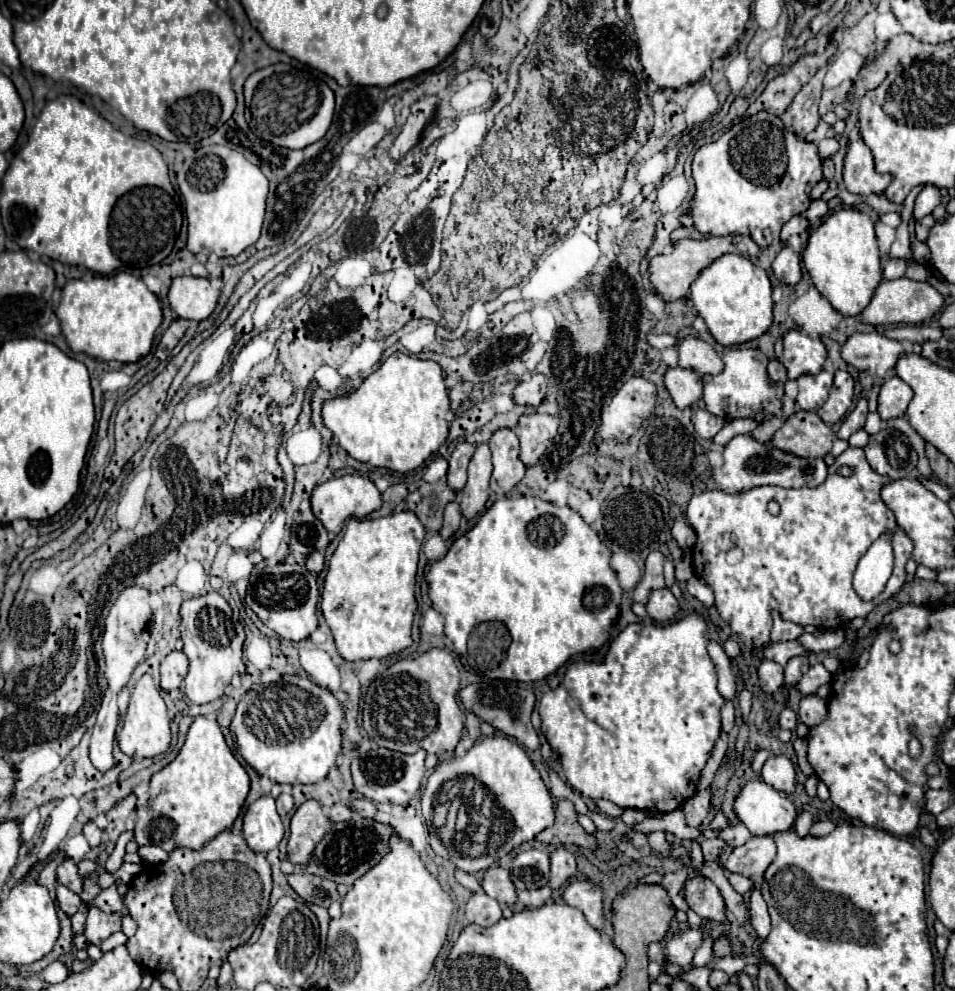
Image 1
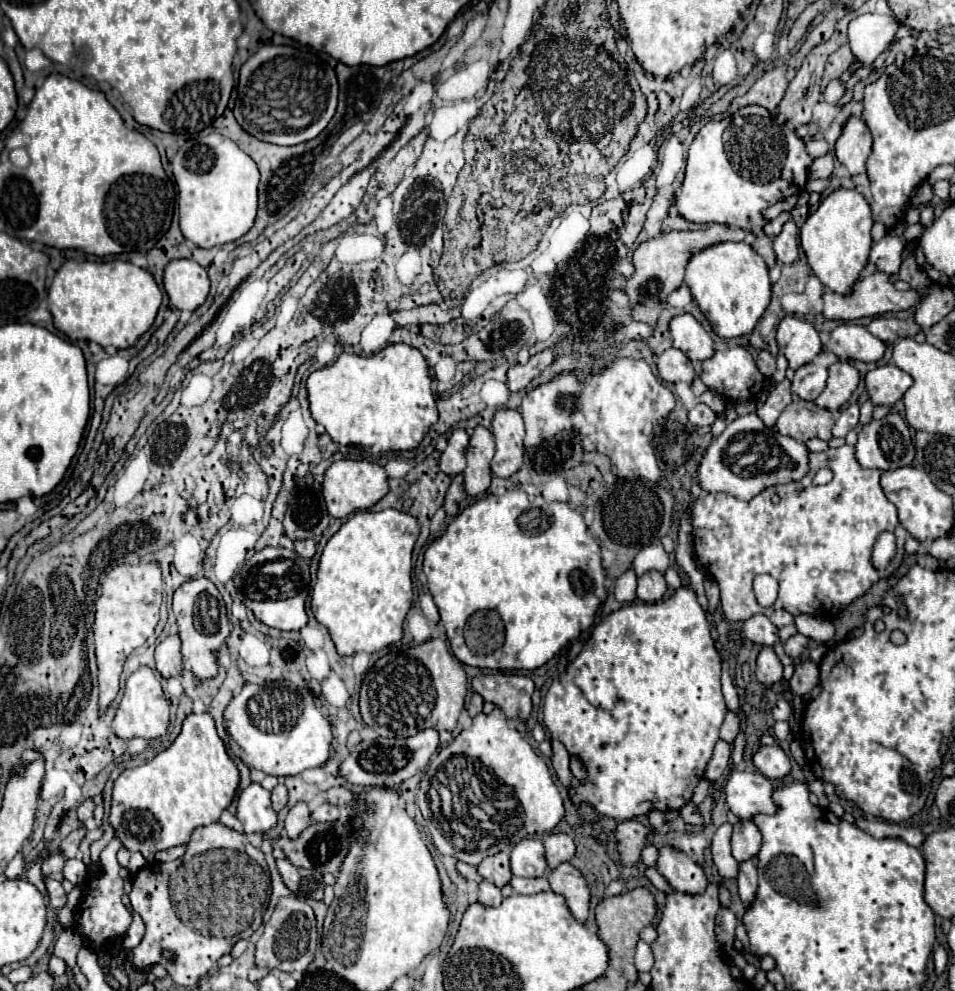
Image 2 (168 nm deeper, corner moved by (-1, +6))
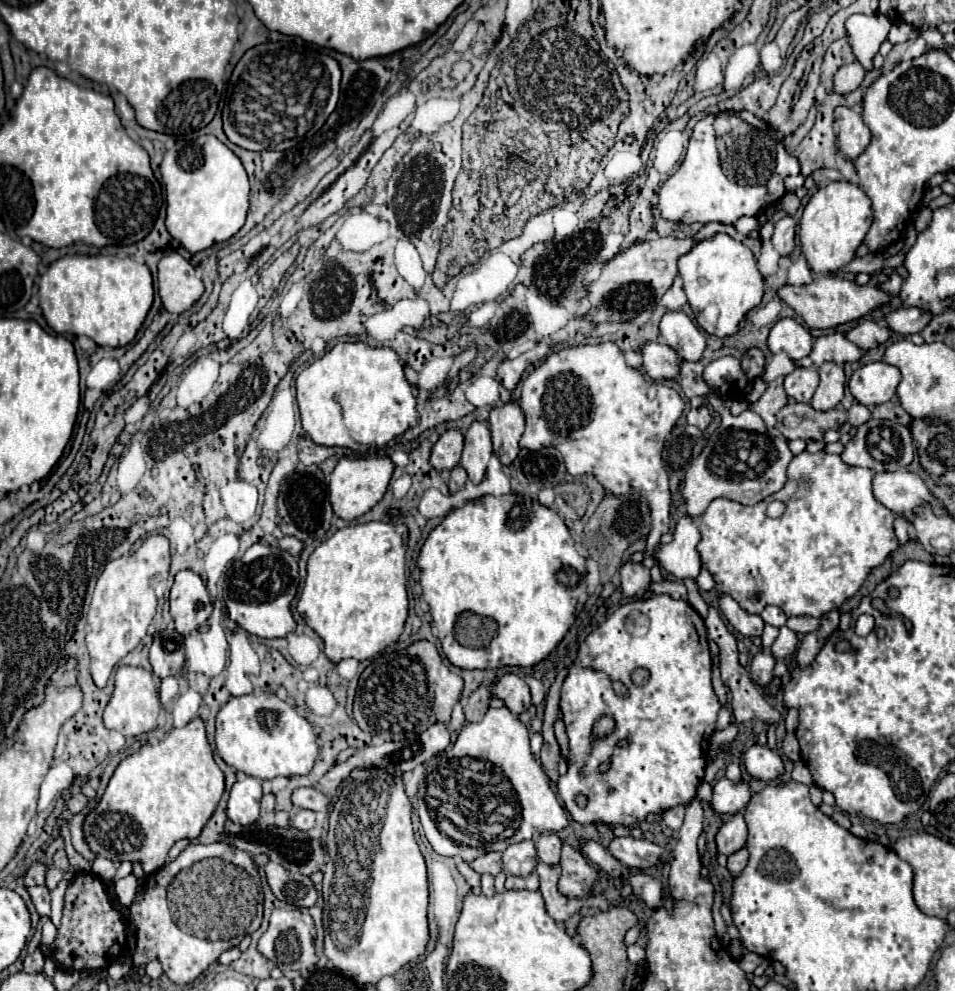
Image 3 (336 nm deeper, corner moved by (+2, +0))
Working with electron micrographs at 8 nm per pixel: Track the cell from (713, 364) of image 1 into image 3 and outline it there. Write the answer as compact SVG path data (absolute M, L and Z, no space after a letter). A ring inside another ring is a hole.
M666 312L660 320L660 336L682 360L702 360L706 336L684 312Z

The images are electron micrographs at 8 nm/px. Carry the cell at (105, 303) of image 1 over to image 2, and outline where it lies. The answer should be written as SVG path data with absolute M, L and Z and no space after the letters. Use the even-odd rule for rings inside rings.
M67 260L49 286L49 310L57 330L71 340L91 340L99 346L129 348L143 336L157 314L163 293L151 272L125 260Z

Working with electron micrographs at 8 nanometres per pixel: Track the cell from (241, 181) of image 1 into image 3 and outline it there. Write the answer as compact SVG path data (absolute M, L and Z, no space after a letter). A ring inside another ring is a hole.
M204 134L190 142L176 140L168 146L160 164L160 172L166 184L166 228L172 234L172 238L176 238L188 252L196 254L218 242L230 240L244 226L250 198L250 182L238 156L216 136Z

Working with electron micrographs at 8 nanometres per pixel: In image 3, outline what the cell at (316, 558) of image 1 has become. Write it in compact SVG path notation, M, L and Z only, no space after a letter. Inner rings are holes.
M284 536L284 538L282 538L282 542L280 542L280 548L282 548L282 550L286 550L286 552L290 552L292 556L298 556L298 554L302 552L304 544L302 544L298 538L292 538L292 536Z

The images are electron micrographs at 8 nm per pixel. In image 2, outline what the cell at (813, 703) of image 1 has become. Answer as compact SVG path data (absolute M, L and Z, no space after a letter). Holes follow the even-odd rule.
M809 658L803 662L795 664L795 674L791 676L789 684L795 694L805 698L805 694L817 684L817 674L819 674L819 664L811 662Z

